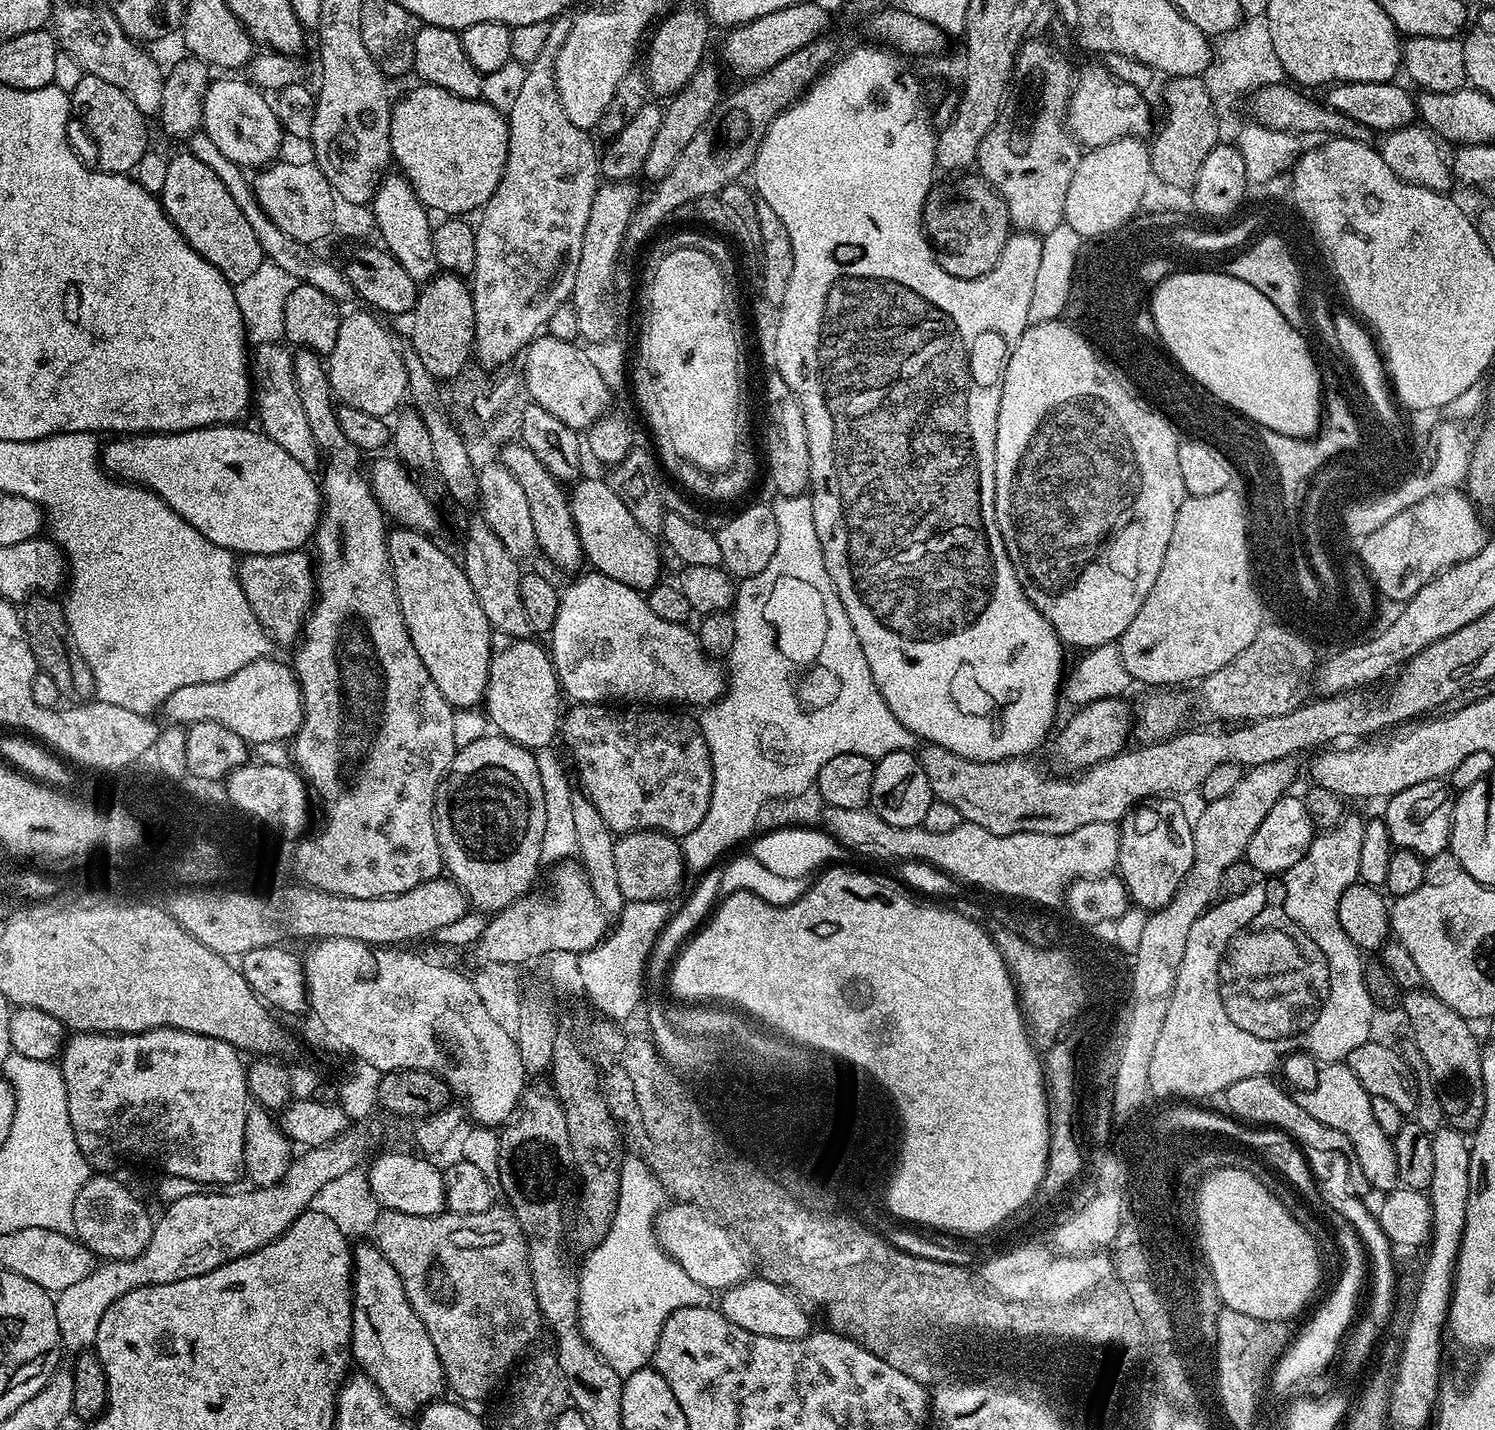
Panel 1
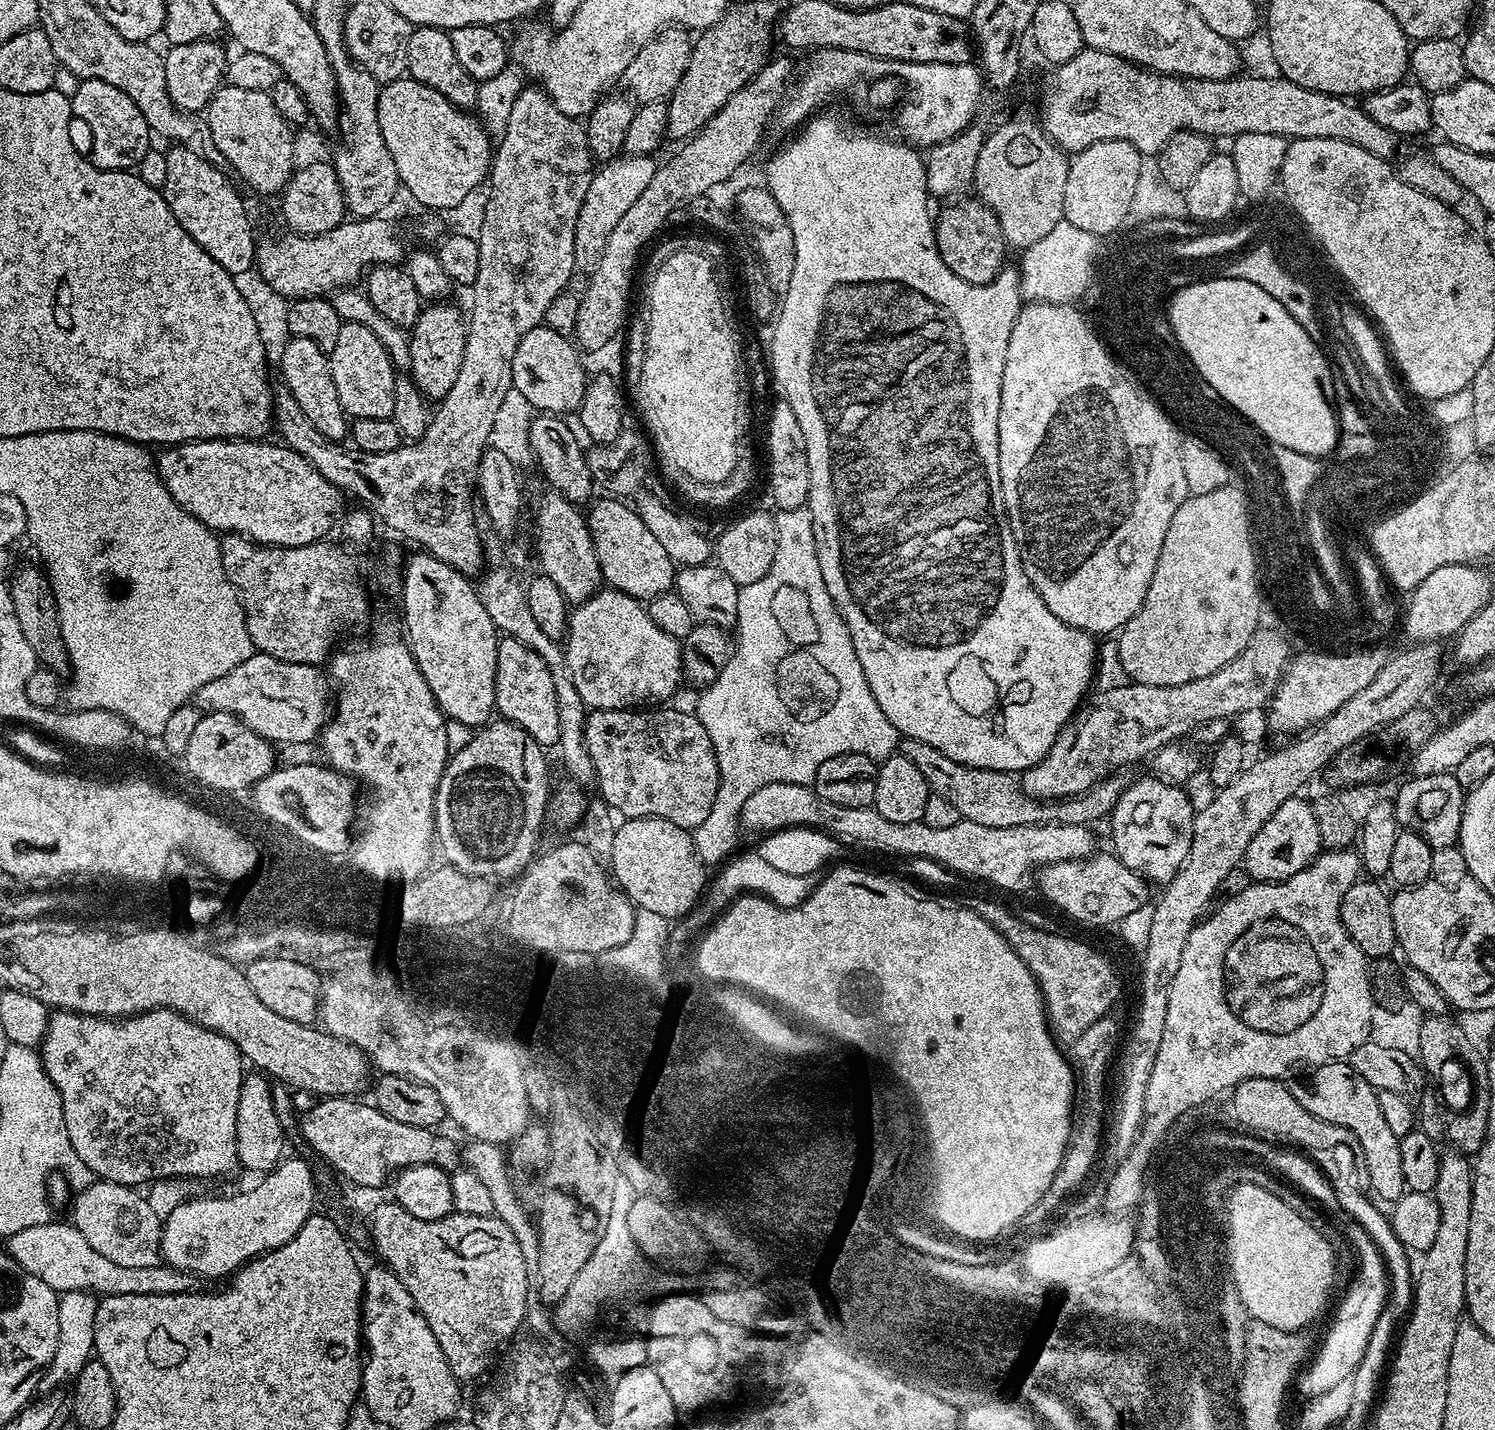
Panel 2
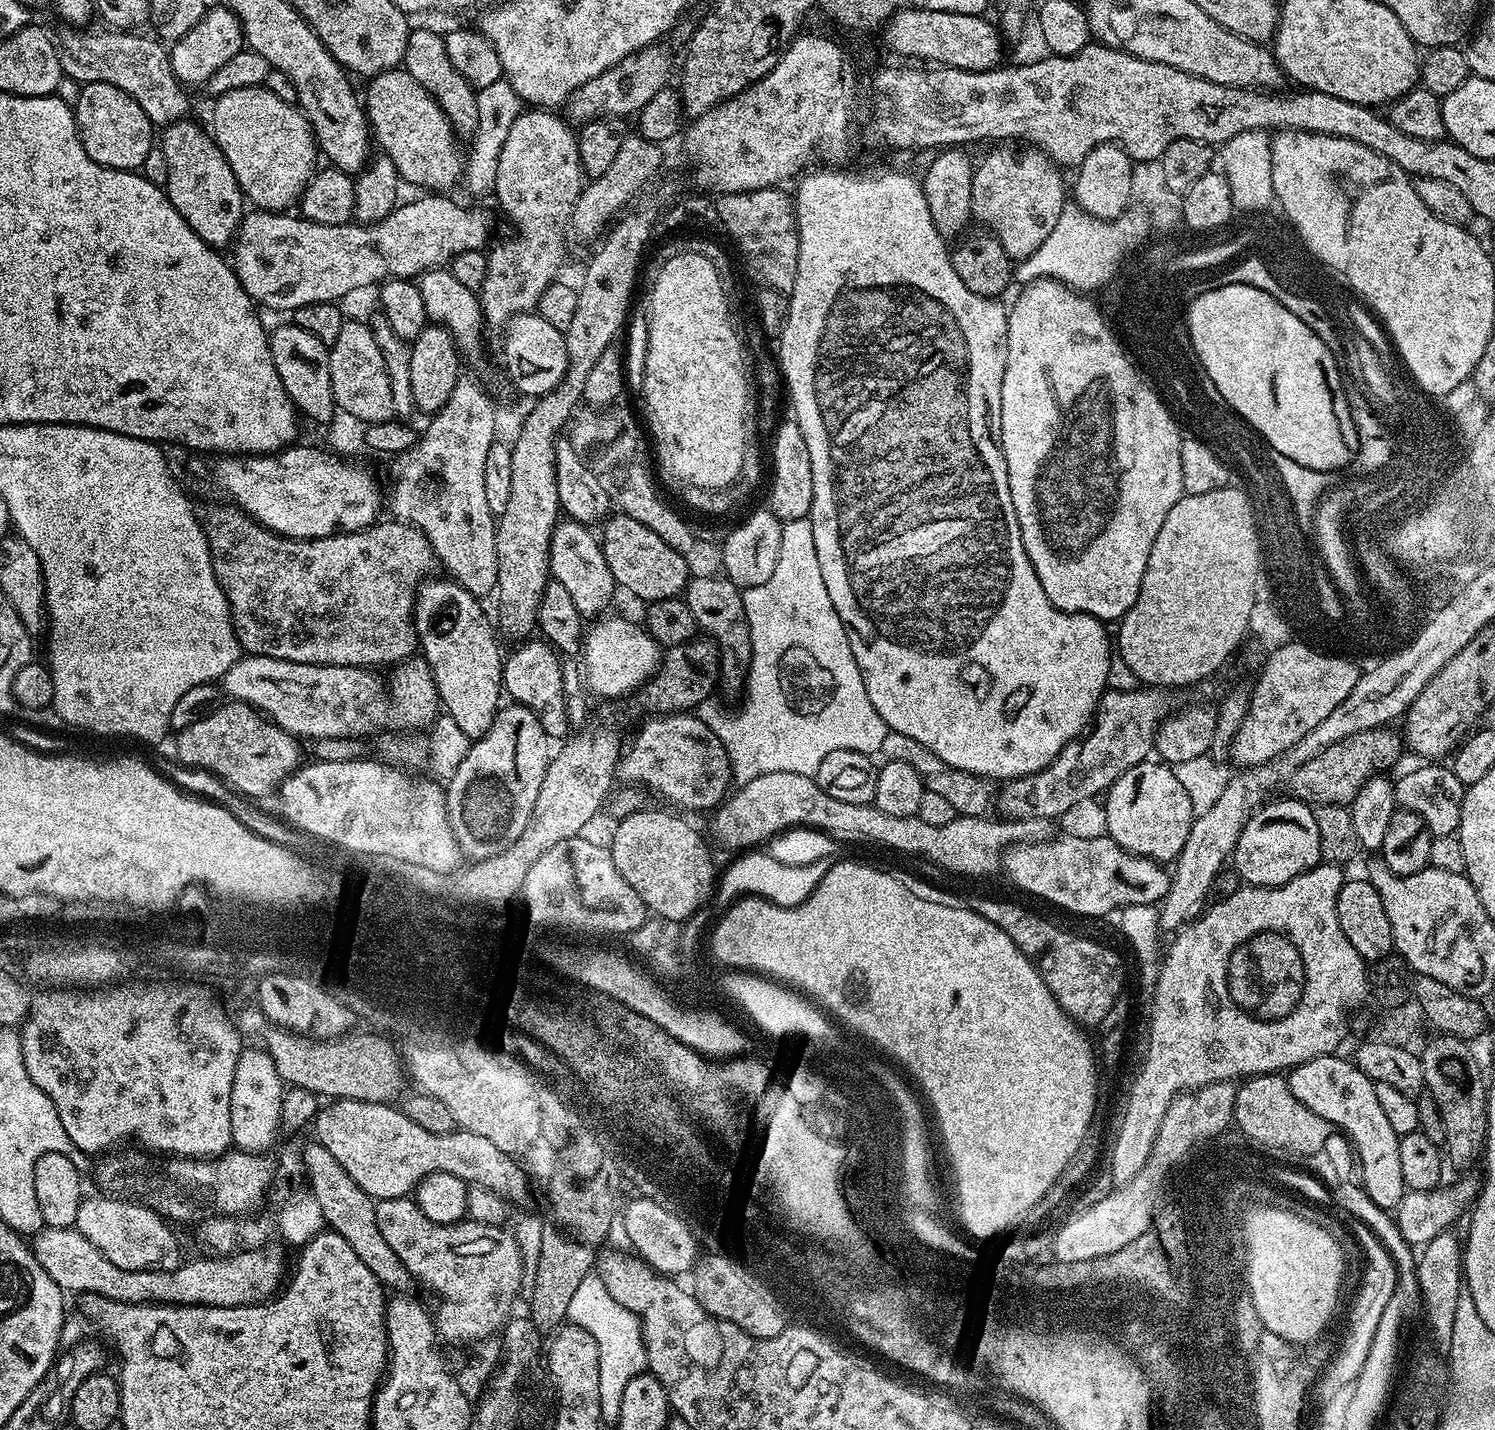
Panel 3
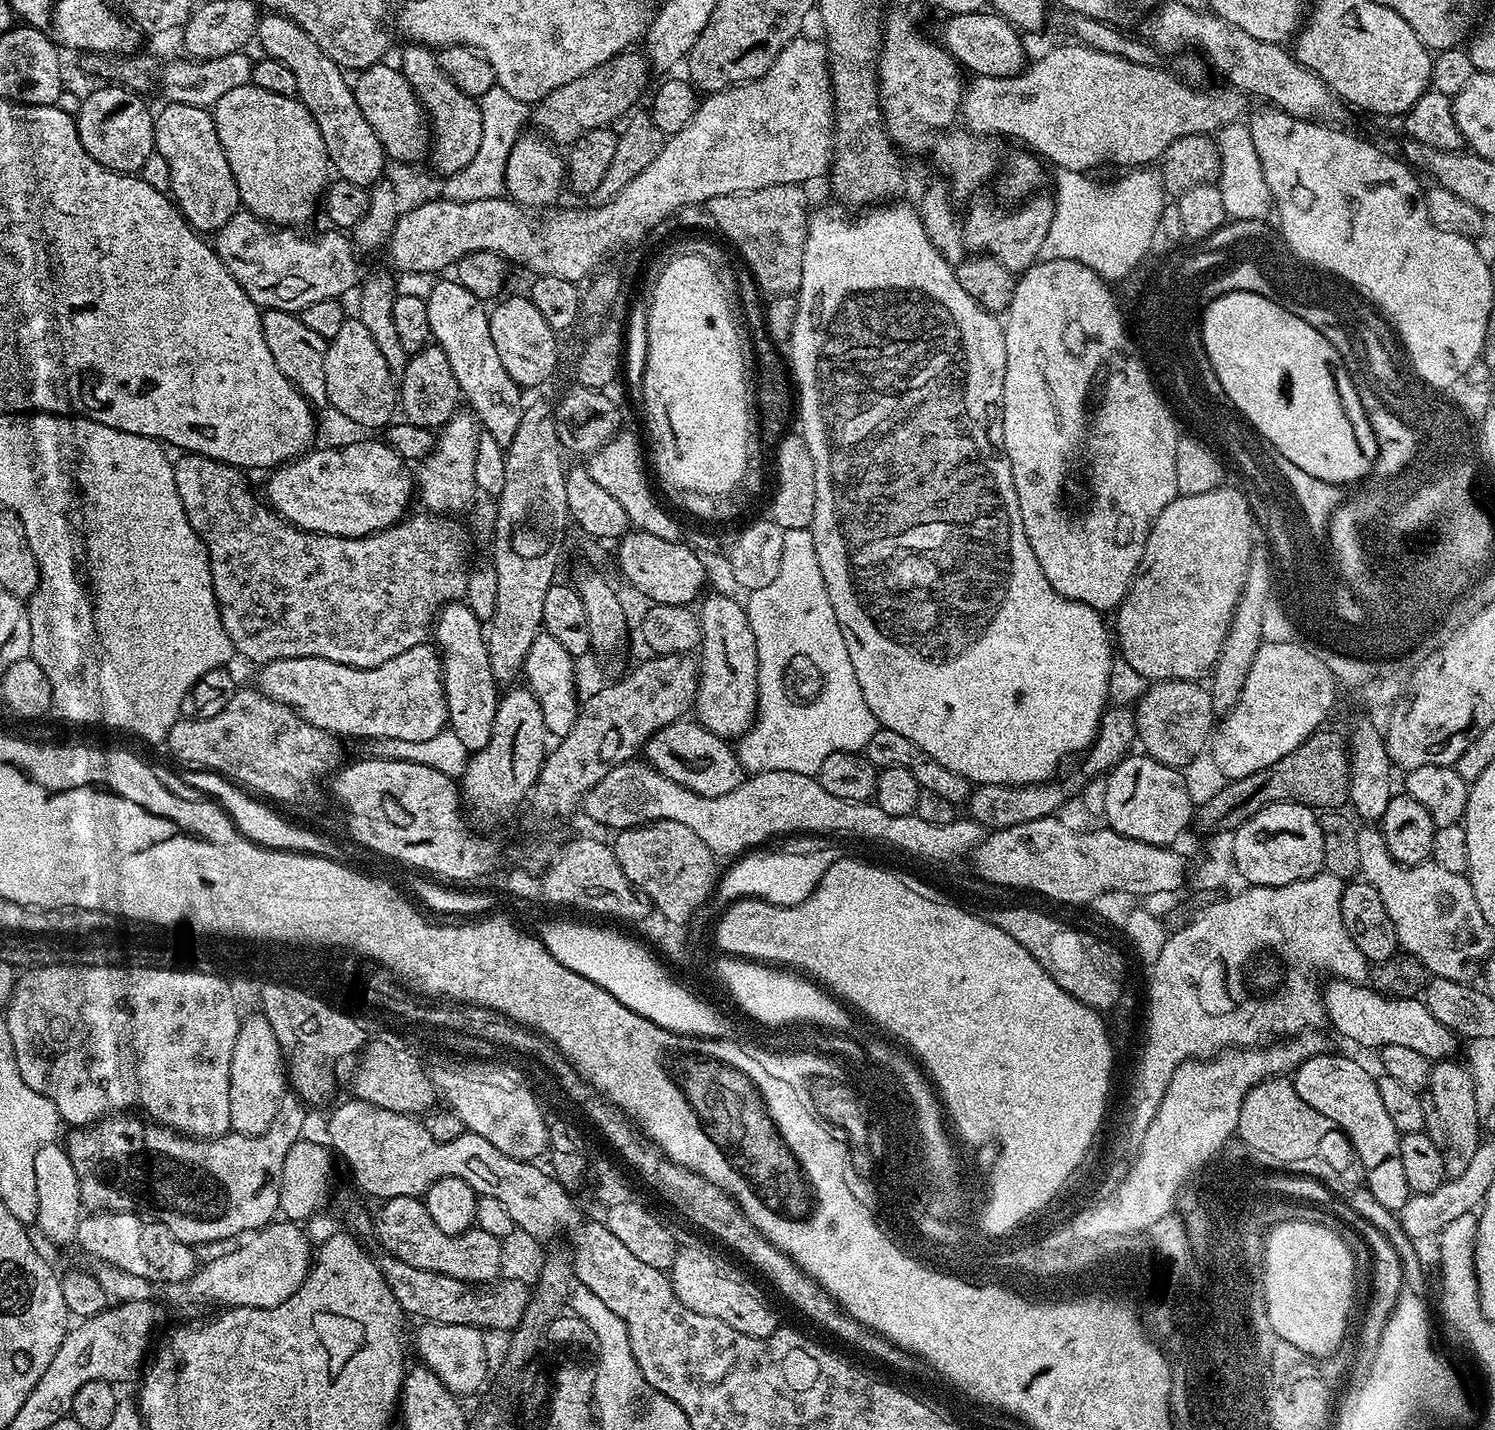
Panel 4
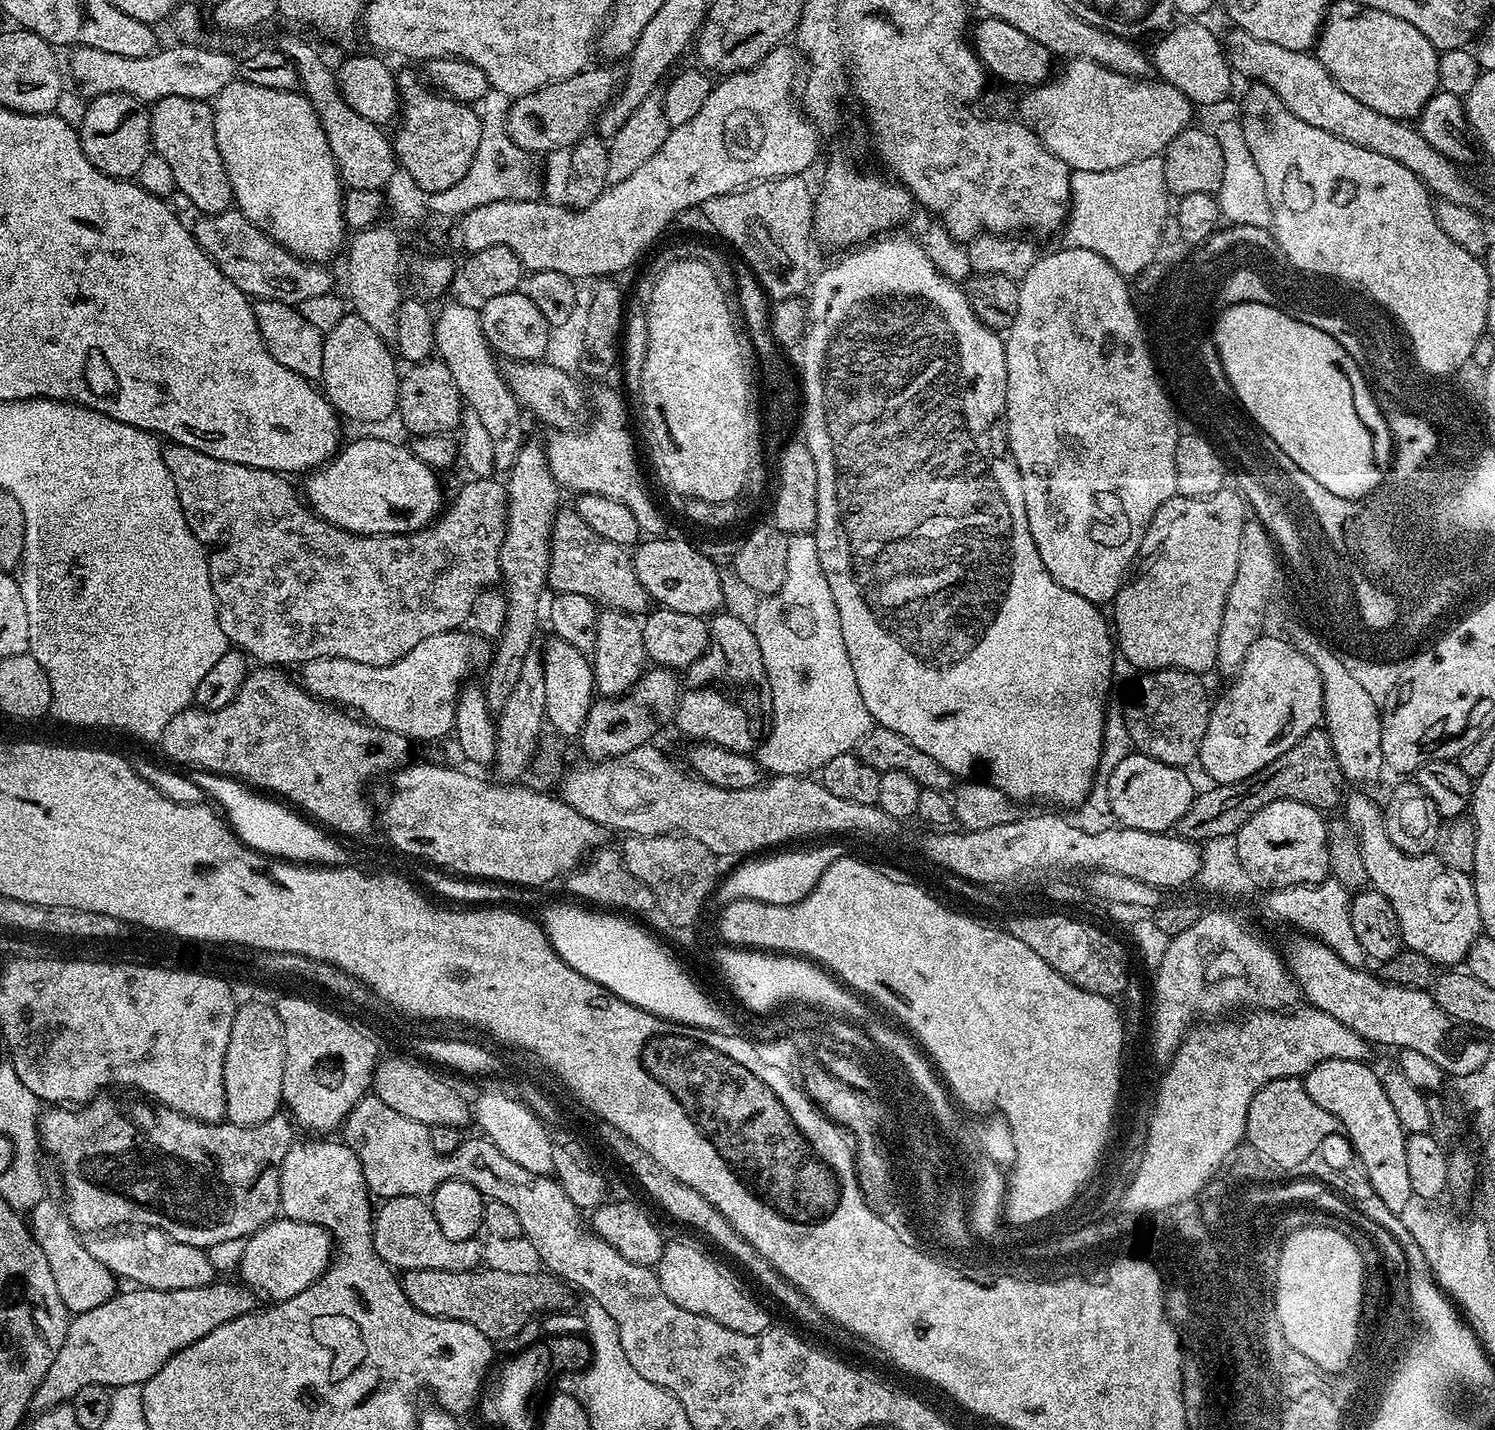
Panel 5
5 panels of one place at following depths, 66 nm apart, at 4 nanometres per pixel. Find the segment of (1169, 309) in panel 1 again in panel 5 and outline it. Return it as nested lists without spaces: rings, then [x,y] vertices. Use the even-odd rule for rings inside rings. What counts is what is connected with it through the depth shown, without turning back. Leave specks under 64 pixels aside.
[[[1232,304],[1224,308],[1219,313],[1219,316],[1220,321],[1216,324],[1214,343],[1216,345],[1216,352],[1221,358],[1221,364],[1224,367],[1229,385],[1235,392],[1235,399],[1238,401],[1239,407],[1257,412],[1257,419],[1260,420],[1261,424],[1264,424],[1265,428],[1274,430],[1274,434],[1280,440],[1287,442],[1286,452],[1293,459],[1294,464],[1303,466],[1306,474],[1310,474],[1310,478],[1317,479],[1318,486],[1326,486],[1326,490],[1330,490],[1330,494],[1337,501],[1360,502],[1364,497],[1370,495],[1374,490],[1374,486],[1378,486],[1378,482],[1380,482],[1379,474],[1384,469],[1385,461],[1390,459],[1391,436],[1389,431],[1385,429],[1381,419],[1380,404],[1372,401],[1368,384],[1369,377],[1366,375],[1365,369],[1360,364],[1361,369],[1356,365],[1355,358],[1339,344],[1338,341],[1340,340],[1335,335],[1307,325],[1306,322],[1298,321],[1291,317],[1290,314],[1286,314],[1280,309],[1272,308],[1270,305]]]

